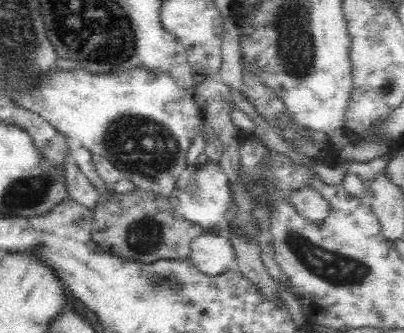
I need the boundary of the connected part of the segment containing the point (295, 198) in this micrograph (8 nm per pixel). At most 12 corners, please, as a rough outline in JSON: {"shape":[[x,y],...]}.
{"shape":[[310,186],[292,190],[287,202],[311,223],[330,213],[328,200]]}

